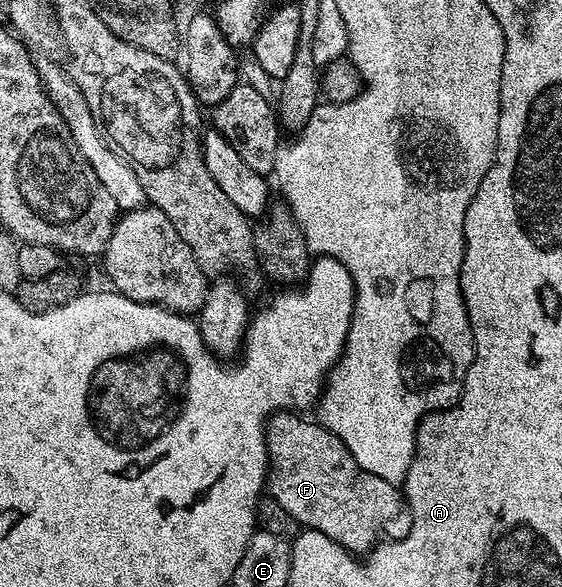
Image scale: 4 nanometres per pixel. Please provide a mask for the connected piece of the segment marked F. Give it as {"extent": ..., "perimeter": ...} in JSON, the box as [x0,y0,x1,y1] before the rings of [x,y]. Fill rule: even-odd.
{"extent":[265,410,403,554],"perimeter":[[[293,410],[283,412],[274,412],[268,420],[265,421],[265,449],[269,455],[269,471],[267,473],[267,492],[272,496],[275,502],[279,502],[279,506],[283,506],[283,510],[287,510],[287,514],[291,514],[291,518],[295,518],[295,522],[302,529],[310,532],[318,532],[319,534],[327,534],[327,538],[331,538],[339,546],[343,546],[346,552],[354,554],[365,554],[370,551],[378,543],[377,535],[381,532],[381,527],[396,514],[402,511],[403,496],[399,491],[398,485],[387,482],[383,478],[379,478],[375,474],[371,474],[367,470],[363,470],[359,466],[359,462],[355,462],[355,458],[351,458],[351,454],[347,450],[347,446],[343,446],[343,442],[335,434],[331,434],[316,419],[304,420],[304,415],[298,414]]]}

